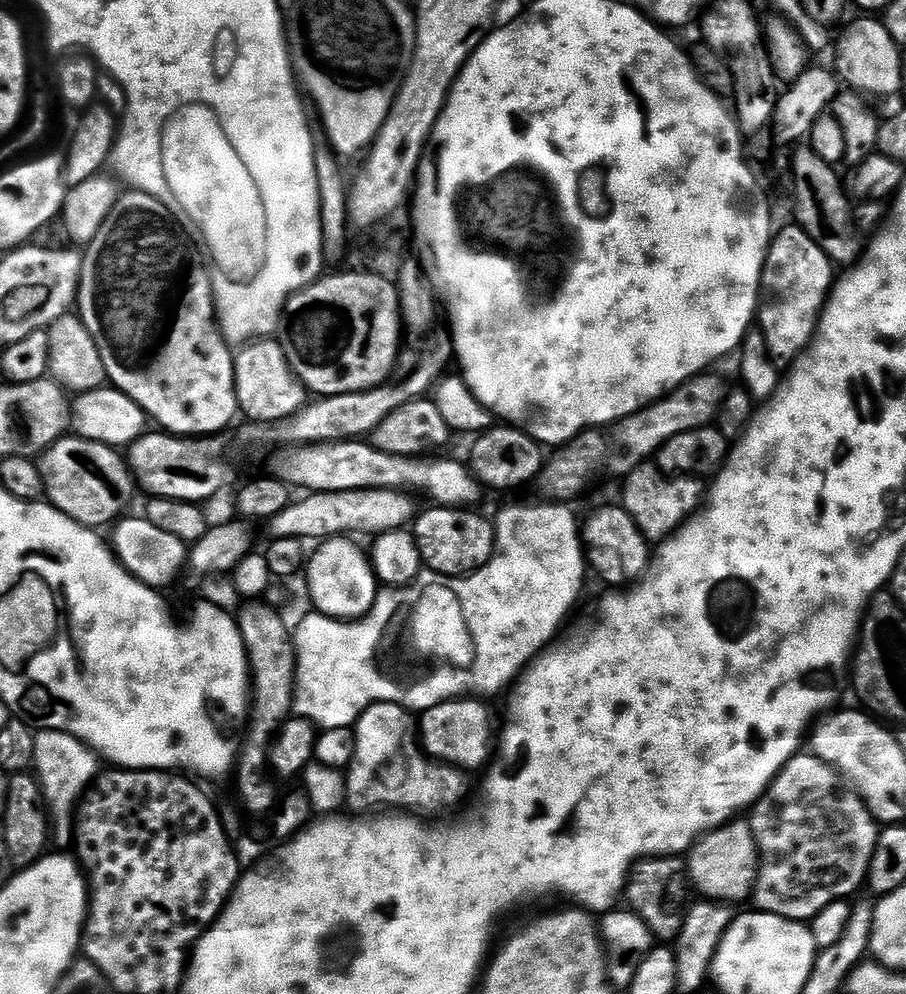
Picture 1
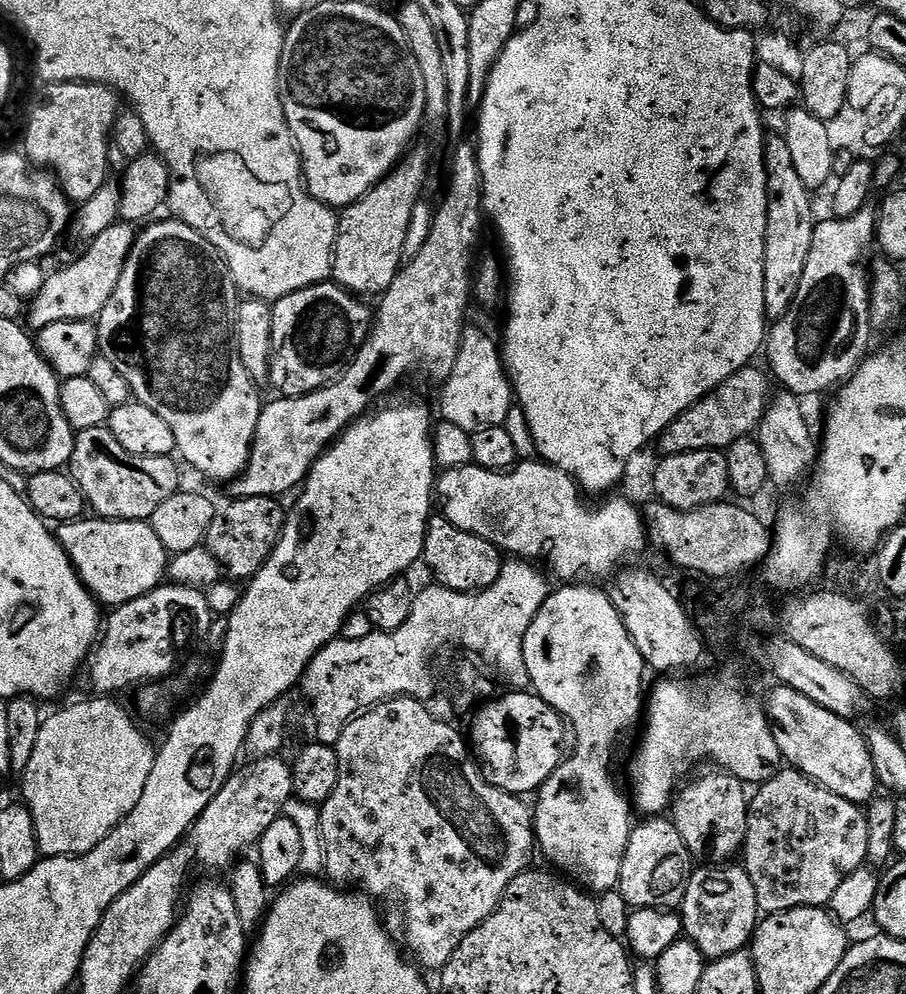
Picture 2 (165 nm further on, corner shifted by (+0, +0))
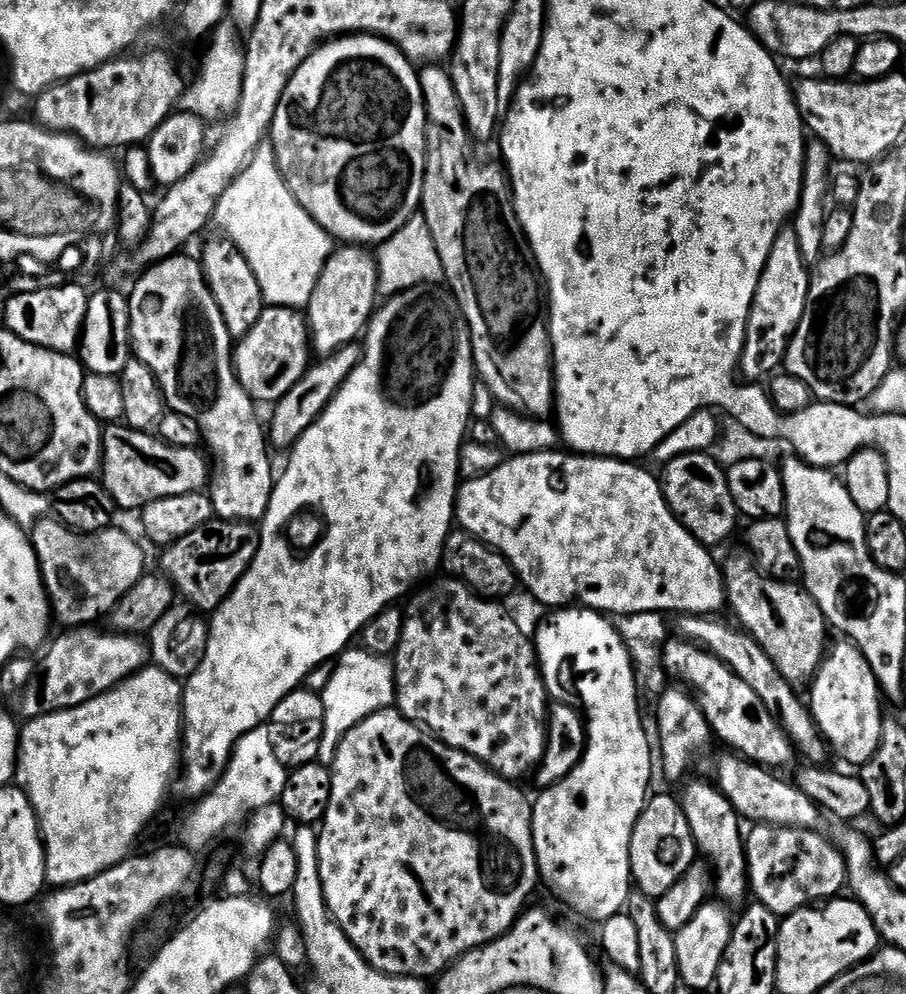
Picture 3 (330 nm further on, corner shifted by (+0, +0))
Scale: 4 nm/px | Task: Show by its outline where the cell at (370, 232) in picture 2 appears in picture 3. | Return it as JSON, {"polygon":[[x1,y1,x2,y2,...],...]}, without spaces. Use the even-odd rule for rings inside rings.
{"polygon":[[340,246,333,251,331,258,326,262,318,282,314,286,314,294,310,298,306,309,308,330,312,342,312,351,317,357,333,356,339,348,348,344,355,344,365,335,368,321,378,307,378,270,376,269,375,255,364,246]]}

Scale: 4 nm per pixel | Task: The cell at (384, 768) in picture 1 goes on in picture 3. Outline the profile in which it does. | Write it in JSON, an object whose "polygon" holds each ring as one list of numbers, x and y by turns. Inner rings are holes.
{"polygon":[[395,707,383,708,380,712,370,714,370,718,366,718,362,722,358,722,358,726,354,726,342,738,342,742,336,747,336,757,330,766,332,769,332,789,330,790,330,806,326,810,322,821,322,827,319,829,318,835,318,866,320,867,320,877,322,878,322,890,326,898,326,906,332,919,338,922,338,926,346,934,346,938,357,950,362,954,362,958,366,958,366,962,370,962,370,966,374,966,380,972,385,972,388,976,414,976,417,978,439,977,444,971,452,967,460,957,465,956,468,952,472,952,475,948,482,948,486,944,491,944,499,936,505,936,512,925,520,919,524,903,528,900,528,895,535,890,536,884,540,880,540,871,536,865,536,851,534,850,534,838,532,837,532,804,522,793,519,792,517,785,513,781,504,779,497,772,485,766,480,760,476,760,470,754,466,754,462,750,454,750,450,746,446,746,442,741,437,740,431,732,420,727,419,724,413,724,411,720,407,720]]}

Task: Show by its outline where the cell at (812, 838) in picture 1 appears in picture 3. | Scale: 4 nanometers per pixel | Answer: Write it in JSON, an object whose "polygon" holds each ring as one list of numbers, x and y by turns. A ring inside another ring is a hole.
{"polygon":[[758,824,749,829,744,841,744,857,748,860,750,892,775,916,789,916,802,908,839,897,843,893,840,891,845,891,848,871,844,853,824,834,805,828,776,828,772,824]]}

